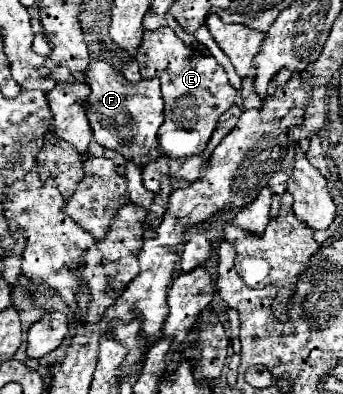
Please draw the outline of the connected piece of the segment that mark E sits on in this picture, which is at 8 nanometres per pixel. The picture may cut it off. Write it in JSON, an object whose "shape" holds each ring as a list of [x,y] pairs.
{"shape":[[[157,28],[153,32],[145,30],[143,40],[141,40],[141,48],[137,50],[137,62],[139,62],[139,70],[141,72],[157,72],[155,76],[159,76],[161,80],[161,94],[165,100],[165,122],[159,128],[159,146],[157,150],[167,154],[169,158],[187,158],[187,156],[195,156],[201,154],[215,130],[217,118],[229,110],[235,102],[235,88],[231,88],[225,70],[217,64],[217,60],[213,56],[205,56],[199,54],[197,50],[185,46],[171,28]]]}

